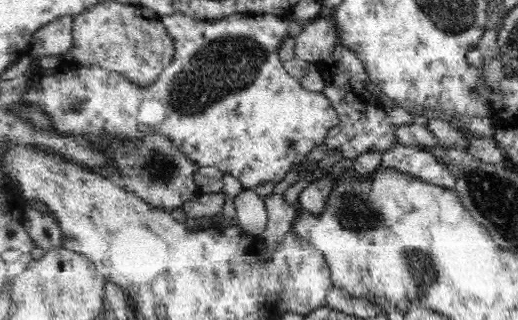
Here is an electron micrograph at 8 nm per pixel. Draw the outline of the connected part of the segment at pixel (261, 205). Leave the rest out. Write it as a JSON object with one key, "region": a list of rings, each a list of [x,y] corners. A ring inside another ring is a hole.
{"region":[[[242,187],[234,199],[234,206],[236,206],[238,223],[244,234],[260,236],[267,226],[267,209],[264,198],[253,189]]]}

